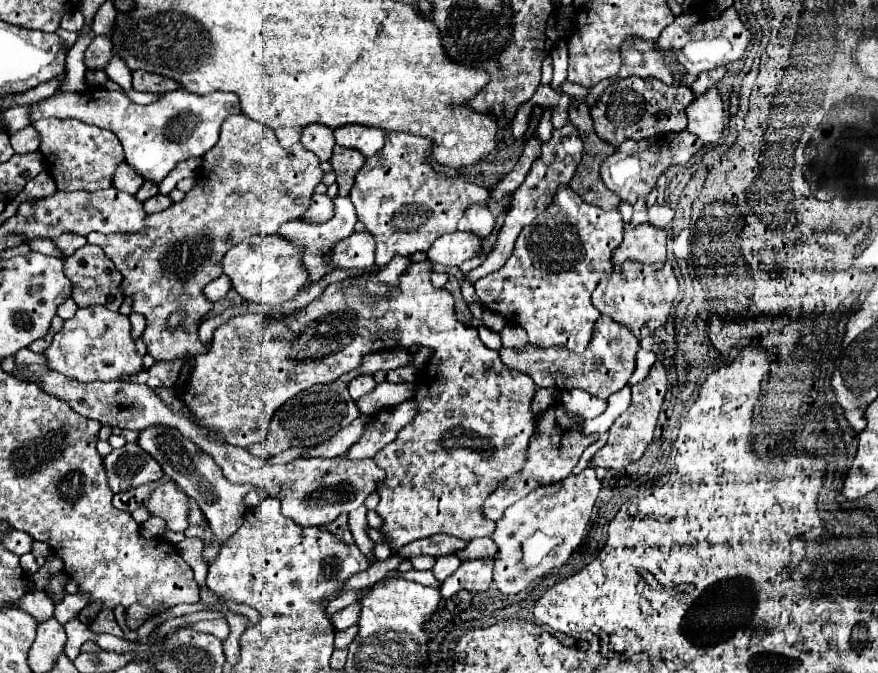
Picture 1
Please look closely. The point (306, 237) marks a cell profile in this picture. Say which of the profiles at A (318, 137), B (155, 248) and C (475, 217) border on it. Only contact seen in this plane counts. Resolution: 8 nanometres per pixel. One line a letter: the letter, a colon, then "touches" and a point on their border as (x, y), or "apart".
A: apart
B: touches (287, 221)
C: apart

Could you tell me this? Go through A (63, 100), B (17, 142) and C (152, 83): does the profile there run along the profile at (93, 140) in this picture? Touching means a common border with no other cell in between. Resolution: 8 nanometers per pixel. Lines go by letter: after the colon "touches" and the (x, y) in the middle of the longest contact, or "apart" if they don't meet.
A: touches (87, 124)
B: touches (38, 133)
C: apart

